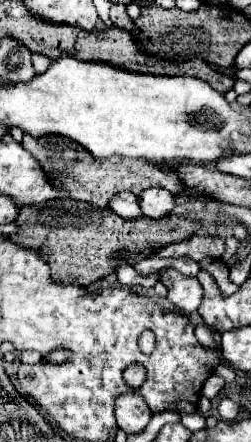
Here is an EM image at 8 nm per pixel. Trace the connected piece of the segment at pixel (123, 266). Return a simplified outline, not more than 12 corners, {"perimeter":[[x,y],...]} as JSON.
{"perimeter":[[125,258],[115,268],[119,284],[153,288],[157,278],[143,278]]}

